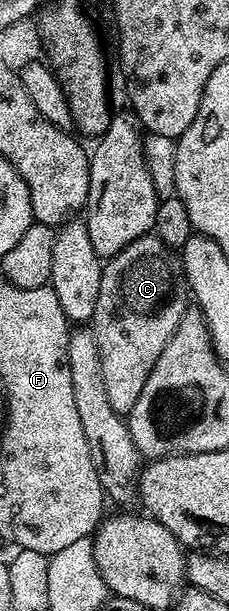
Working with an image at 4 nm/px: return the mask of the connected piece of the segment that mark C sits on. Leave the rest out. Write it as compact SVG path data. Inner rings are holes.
M154 235L139 237L130 247L118 251L118 255L107 258L102 268L102 283L98 287L98 303L94 307L90 327L98 339L98 355L102 359L102 383L106 383L106 395L110 395L110 407L121 415L126 415L138 403L158 355L170 343L174 331L184 314L190 309L190 290L183 272L175 264L173 250Z

